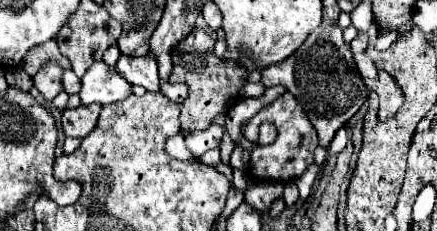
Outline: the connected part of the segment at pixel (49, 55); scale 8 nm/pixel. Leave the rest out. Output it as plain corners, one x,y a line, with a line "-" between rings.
54,39
46,41
46,43
42,43
42,45
32,47
32,49
26,53
26,57
24,57
24,61
22,61
22,67
24,67
24,71
28,71
30,77
34,77
36,71
38,71
38,67
42,67
42,65
48,63
48,61
56,61
56,63
58,63
60,67
64,67
64,69
70,67
68,59
64,59
64,57
60,55

